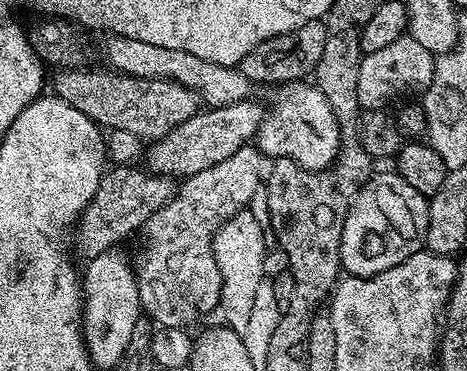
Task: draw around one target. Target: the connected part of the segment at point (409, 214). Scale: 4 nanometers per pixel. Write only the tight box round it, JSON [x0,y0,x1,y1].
[341,170,429,276]

